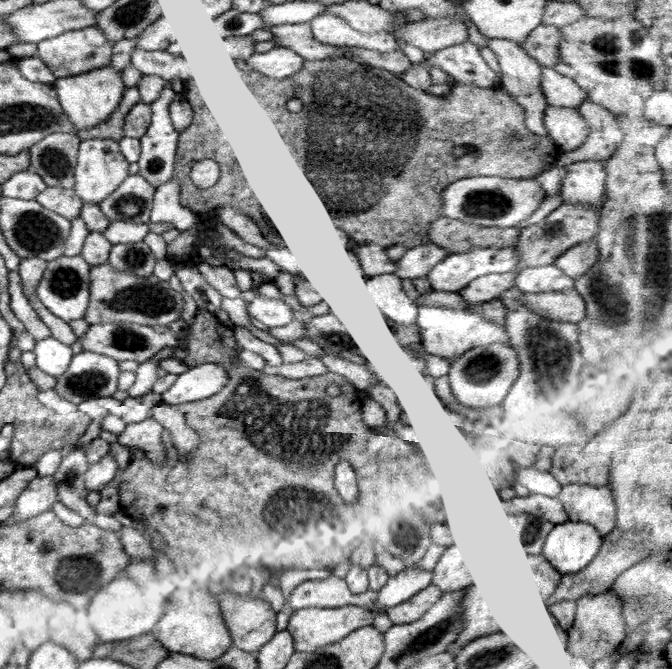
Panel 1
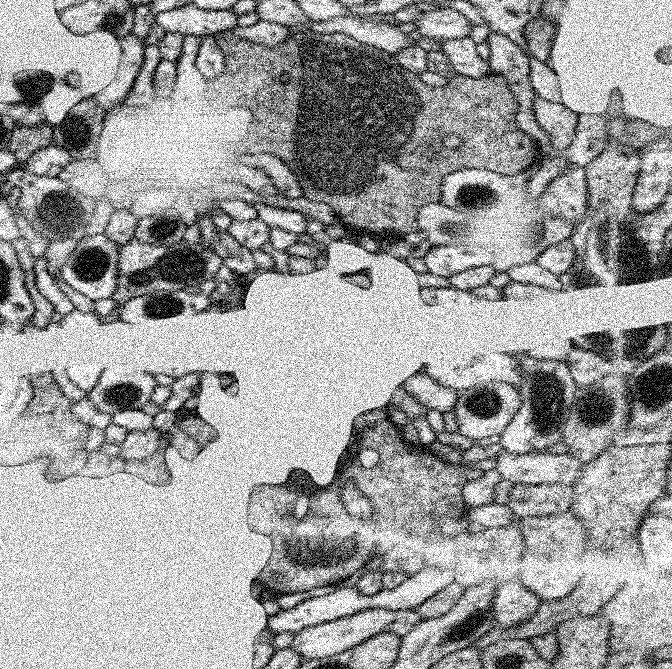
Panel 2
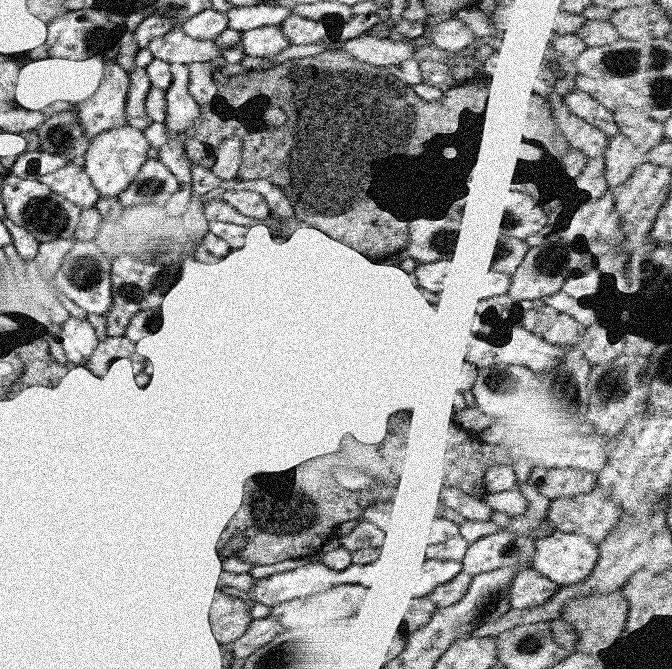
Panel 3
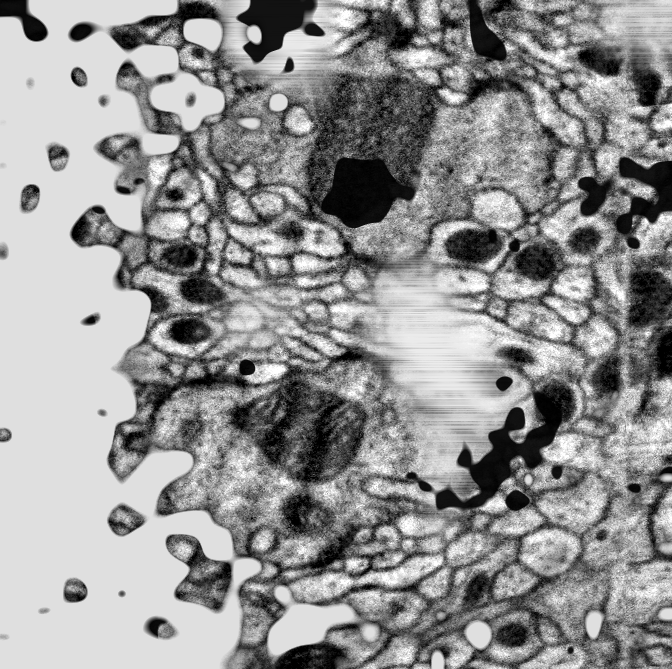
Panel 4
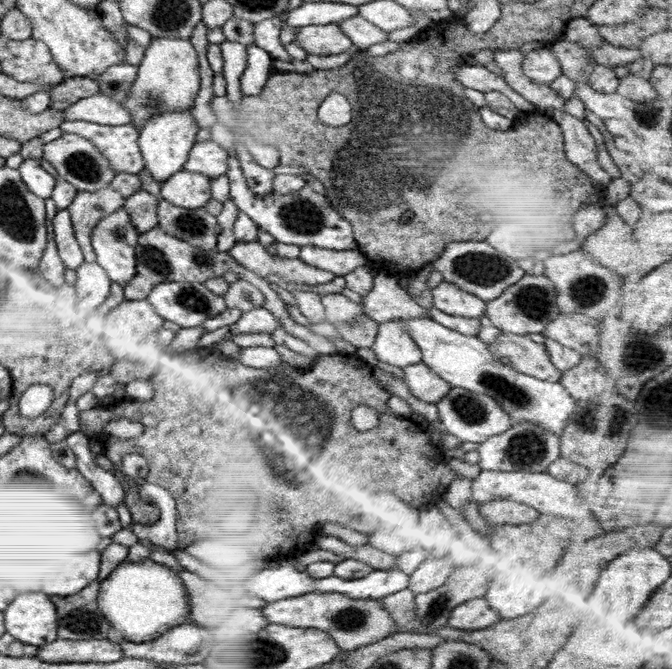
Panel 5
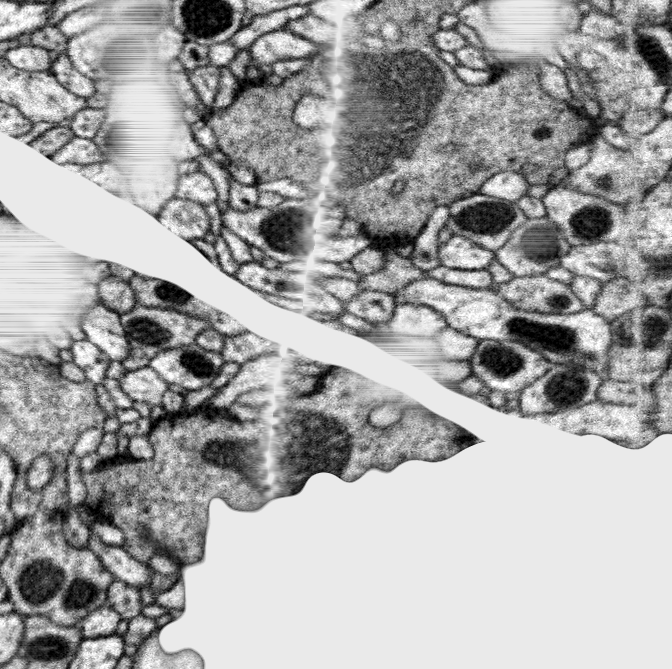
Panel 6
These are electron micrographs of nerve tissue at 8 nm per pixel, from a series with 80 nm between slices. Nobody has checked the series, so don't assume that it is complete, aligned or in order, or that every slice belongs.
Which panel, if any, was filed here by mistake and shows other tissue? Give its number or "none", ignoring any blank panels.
none

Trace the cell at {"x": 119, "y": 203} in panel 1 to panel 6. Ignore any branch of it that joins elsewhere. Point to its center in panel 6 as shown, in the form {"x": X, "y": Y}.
{"x": 198, "y": 187}

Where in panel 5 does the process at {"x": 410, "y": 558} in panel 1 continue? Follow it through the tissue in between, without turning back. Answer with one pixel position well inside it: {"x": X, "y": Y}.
{"x": 397, "y": 542}

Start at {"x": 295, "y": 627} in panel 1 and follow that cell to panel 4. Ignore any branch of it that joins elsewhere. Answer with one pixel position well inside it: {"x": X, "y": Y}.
{"x": 396, "y": 611}

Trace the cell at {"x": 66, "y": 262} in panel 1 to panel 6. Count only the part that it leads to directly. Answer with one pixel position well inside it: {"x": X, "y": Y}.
{"x": 101, "y": 323}

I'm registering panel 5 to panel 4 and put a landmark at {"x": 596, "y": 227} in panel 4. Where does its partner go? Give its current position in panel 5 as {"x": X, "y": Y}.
{"x": 603, "y": 276}

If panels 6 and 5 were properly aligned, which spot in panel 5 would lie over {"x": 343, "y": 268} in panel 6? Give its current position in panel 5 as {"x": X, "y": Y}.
{"x": 339, "y": 283}

